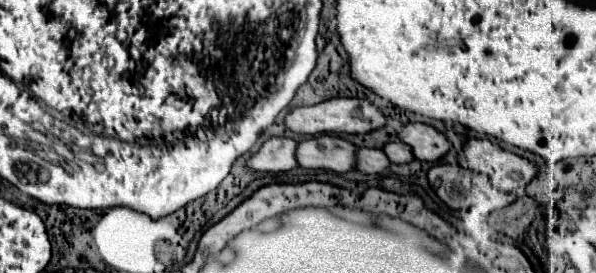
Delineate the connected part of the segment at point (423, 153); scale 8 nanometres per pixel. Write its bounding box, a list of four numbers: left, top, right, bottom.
[399,124,451,162]

